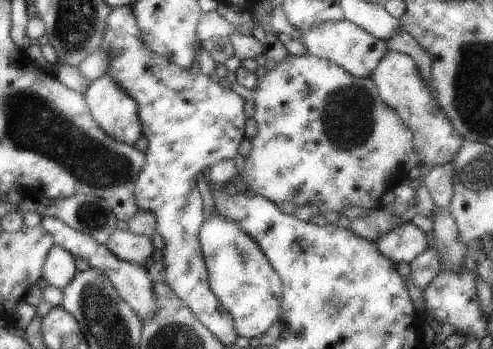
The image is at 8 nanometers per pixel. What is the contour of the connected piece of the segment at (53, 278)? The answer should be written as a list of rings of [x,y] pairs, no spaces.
[[[54,244],[46,256],[42,277],[52,287],[64,289],[78,272],[75,263],[75,257],[68,250]]]

